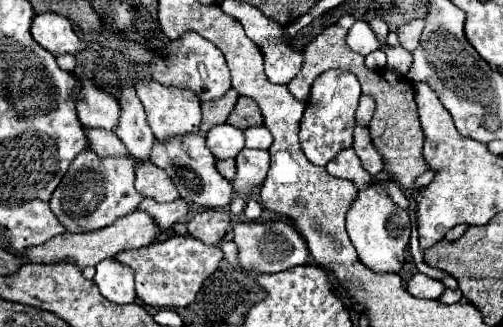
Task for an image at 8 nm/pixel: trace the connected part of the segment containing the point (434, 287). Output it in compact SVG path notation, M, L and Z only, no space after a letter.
M414 274L408 282L406 282L406 288L412 296L416 298L440 298L446 290L446 286L440 282L440 280L434 280L426 274Z

